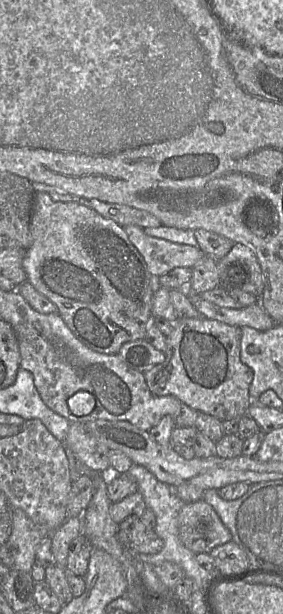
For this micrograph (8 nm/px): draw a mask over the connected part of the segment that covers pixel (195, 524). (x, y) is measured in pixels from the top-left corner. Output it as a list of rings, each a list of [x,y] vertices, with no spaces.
[[[203,499],[185,503],[178,516],[178,528],[182,543],[196,555],[232,540],[217,512]]]

